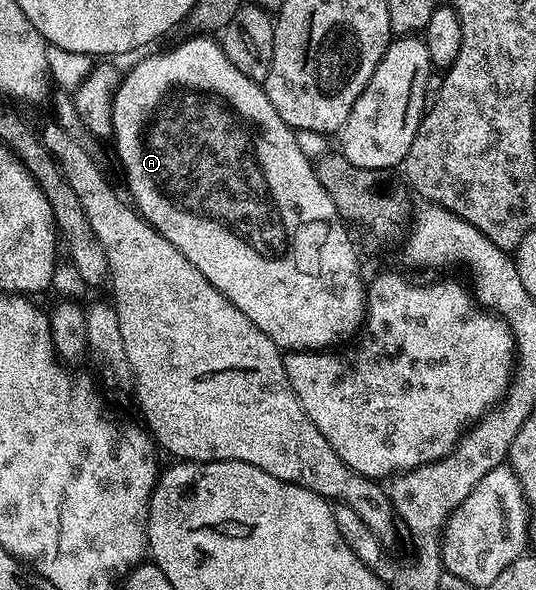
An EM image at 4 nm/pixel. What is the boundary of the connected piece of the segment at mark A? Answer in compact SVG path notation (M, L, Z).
M194 35L187 41L182 41L179 45L174 45L171 49L166 49L163 53L154 53L151 57L146 57L143 61L138 61L130 70L125 70L124 76L118 85L118 89L113 95L111 103L112 113L112 142L114 149L118 152L118 161L122 164L122 173L126 176L126 189L130 192L129 200L133 208L137 210L139 216L147 221L157 233L216 291L220 291L237 309L244 311L264 335L268 335L283 351L326 351L331 348L341 337L353 338L361 330L366 320L366 291L367 286L362 285L362 269L358 266L358 253L354 250L354 245L350 242L351 230L347 222L342 220L342 216L336 211L336 203L328 199L328 191L318 178L318 170L306 158L304 151L300 151L298 134L290 128L284 119L272 107L268 99L265 88L259 82L248 79L244 71L228 59L228 55L222 50L221 44L214 41L210 35Z

